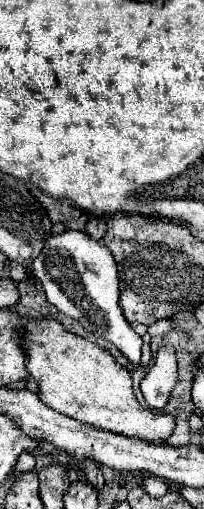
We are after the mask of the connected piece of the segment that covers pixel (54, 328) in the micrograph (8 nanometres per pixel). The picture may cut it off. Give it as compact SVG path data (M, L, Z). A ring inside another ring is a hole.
M22 316L20 320L20 342L28 358L26 370L30 378L36 380L38 396L48 408L96 428L106 428L140 440L162 442L172 434L174 416L156 414L150 408L140 406L132 392L130 372L124 366L118 366L110 352L68 332L52 318Z

